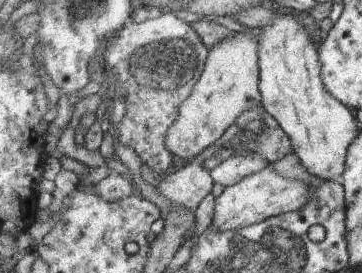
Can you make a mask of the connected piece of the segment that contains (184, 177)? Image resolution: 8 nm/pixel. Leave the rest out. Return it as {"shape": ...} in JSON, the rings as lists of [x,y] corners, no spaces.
{"shape":[[[200,156],[189,162],[180,163],[158,183],[160,191],[178,205],[196,209],[200,201],[212,193],[214,178],[211,171],[202,165]]]}

